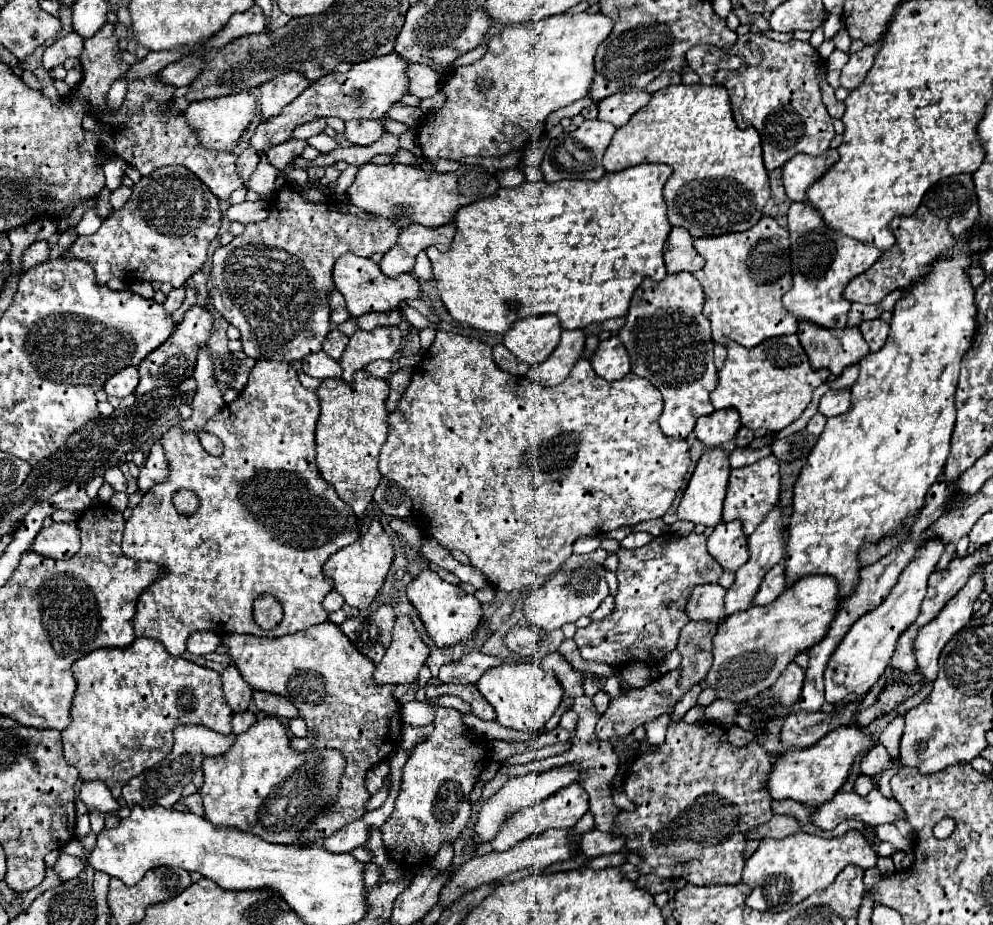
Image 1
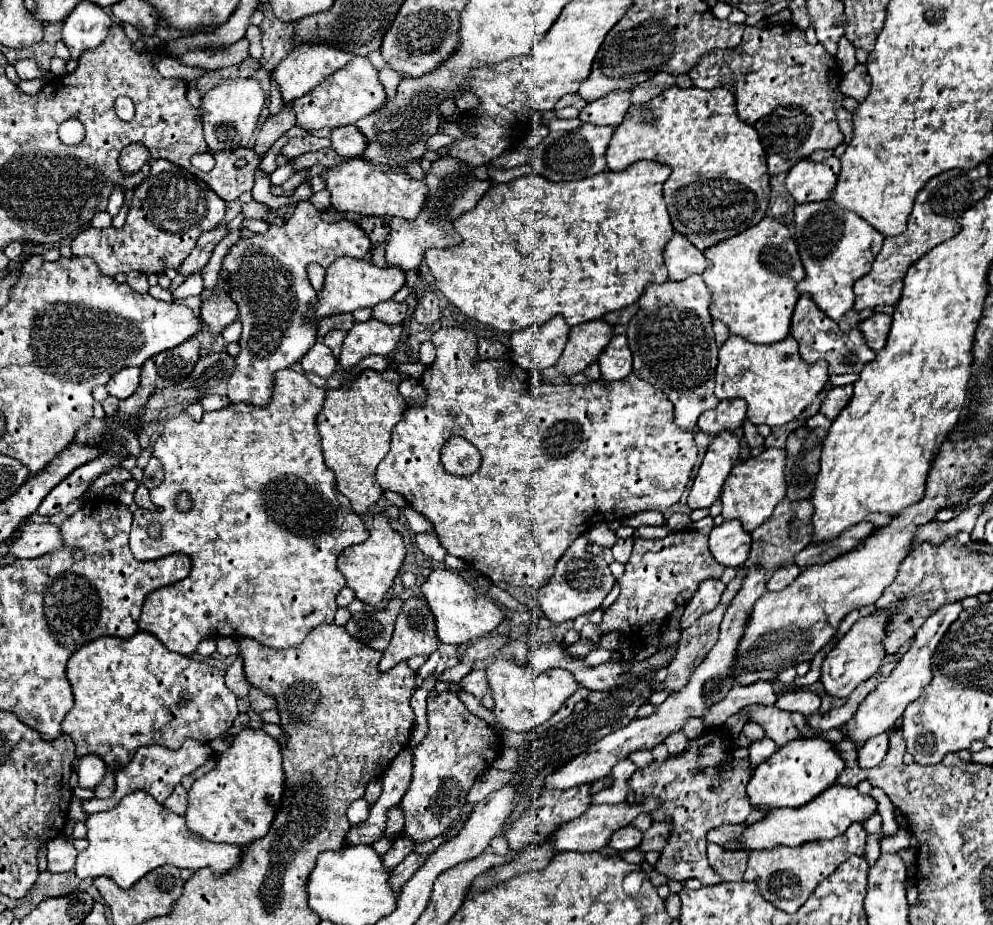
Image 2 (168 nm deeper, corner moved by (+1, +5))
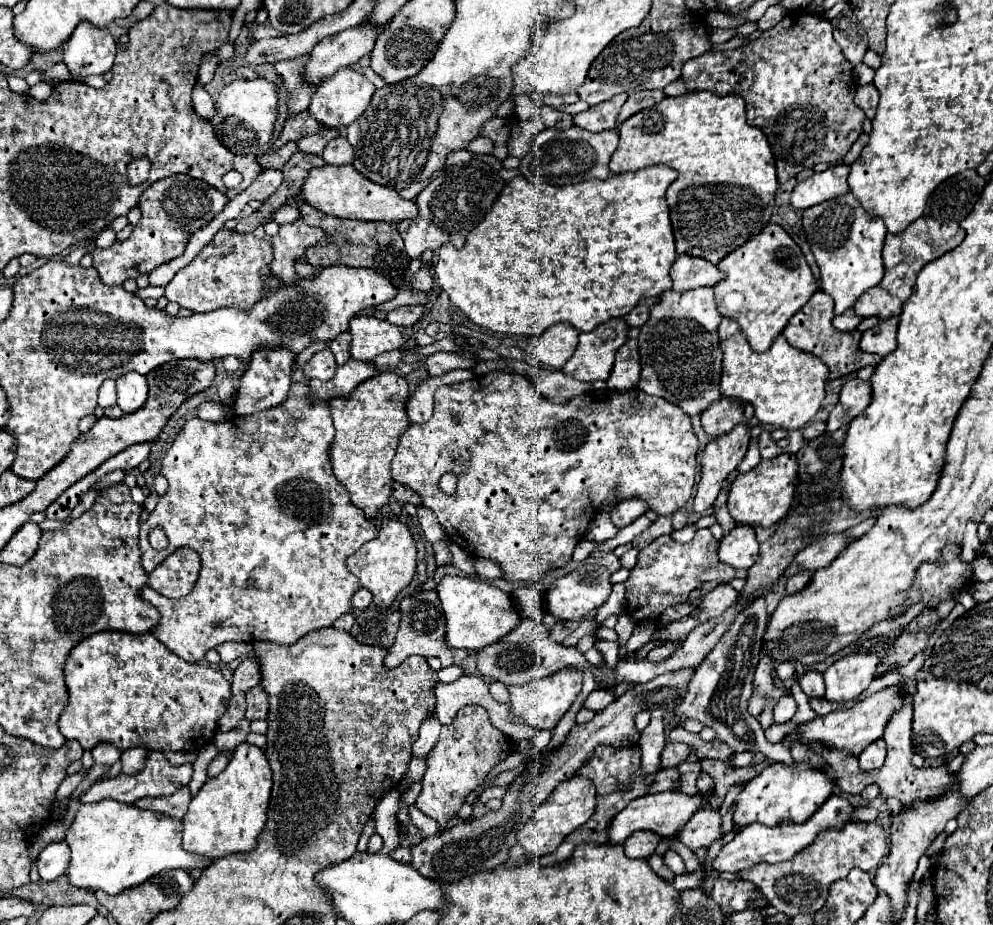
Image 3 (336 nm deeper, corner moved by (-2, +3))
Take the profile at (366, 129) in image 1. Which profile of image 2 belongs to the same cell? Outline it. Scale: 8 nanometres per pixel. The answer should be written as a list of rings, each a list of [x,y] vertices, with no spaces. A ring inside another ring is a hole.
[[[347,125],[347,127],[337,127],[331,133],[331,147],[343,155],[343,157],[353,157],[353,155],[363,155],[365,151],[365,135],[355,127],[355,125]]]

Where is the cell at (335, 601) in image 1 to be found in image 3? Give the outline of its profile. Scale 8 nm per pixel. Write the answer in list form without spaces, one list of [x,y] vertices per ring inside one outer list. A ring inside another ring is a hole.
[[[360,589],[360,591],[356,591],[356,595],[352,597],[352,605],[354,605],[356,609],[366,609],[370,603],[372,603],[372,593],[370,593],[368,589]]]

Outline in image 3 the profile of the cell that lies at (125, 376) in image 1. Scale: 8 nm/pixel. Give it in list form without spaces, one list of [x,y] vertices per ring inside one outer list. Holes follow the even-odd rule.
[[[124,373],[122,377],[116,379],[116,387],[118,387],[118,407],[124,413],[134,413],[146,403],[148,383],[144,375]]]

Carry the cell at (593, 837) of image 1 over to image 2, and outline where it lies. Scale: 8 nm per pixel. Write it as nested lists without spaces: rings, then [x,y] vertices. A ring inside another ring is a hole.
[[[627,825],[619,831],[615,831],[609,839],[609,847],[617,849],[617,851],[627,851],[627,849],[635,849],[641,843],[643,833],[639,829],[635,829],[633,825]]]

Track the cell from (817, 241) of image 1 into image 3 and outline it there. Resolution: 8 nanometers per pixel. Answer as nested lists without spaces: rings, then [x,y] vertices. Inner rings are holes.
[[[852,193],[806,209],[802,215],[802,225],[820,267],[822,291],[834,297],[834,313],[840,315],[850,309],[864,291],[876,287],[882,281],[882,247],[888,233],[886,225],[876,215],[868,213]]]

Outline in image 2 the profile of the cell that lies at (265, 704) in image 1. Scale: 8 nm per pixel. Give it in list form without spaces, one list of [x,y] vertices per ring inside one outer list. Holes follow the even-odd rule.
[[[251,687],[251,693],[249,693],[249,699],[251,699],[251,709],[255,713],[261,713],[265,709],[277,709],[277,699],[271,697],[271,695],[265,695],[263,691]]]

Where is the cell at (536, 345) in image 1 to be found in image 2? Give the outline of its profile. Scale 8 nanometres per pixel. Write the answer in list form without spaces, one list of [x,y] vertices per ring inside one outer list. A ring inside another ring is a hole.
[[[555,315],[543,325],[525,327],[517,333],[511,333],[513,359],[523,369],[543,371],[553,367],[563,353],[565,341],[569,337],[569,325],[565,317]]]

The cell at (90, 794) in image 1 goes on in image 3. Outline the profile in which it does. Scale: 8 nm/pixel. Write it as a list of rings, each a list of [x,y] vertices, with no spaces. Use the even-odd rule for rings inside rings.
[[[100,743],[100,745],[96,745],[92,749],[92,757],[94,757],[96,763],[108,763],[108,765],[112,765],[114,761],[120,759],[120,755],[122,755],[122,751],[118,747],[110,745],[110,743]]]

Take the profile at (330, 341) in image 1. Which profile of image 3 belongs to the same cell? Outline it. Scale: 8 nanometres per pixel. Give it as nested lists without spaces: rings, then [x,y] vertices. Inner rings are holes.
[[[340,333],[340,335],[332,341],[330,349],[332,349],[338,365],[344,365],[344,363],[350,359],[350,341],[352,341],[352,335],[350,335],[350,333]]]

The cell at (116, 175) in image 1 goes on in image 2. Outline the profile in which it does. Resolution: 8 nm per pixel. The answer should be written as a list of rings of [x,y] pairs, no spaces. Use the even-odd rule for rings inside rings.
[[[115,185],[113,187],[113,191],[111,191],[111,195],[109,195],[109,205],[107,205],[107,211],[109,211],[109,215],[113,217],[117,211],[119,211],[119,207],[123,205],[123,187],[121,185]]]

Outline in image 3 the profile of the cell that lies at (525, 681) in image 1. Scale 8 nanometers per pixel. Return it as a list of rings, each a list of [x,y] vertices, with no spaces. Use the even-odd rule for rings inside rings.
[[[562,669],[562,671],[556,671],[548,677],[536,679],[532,683],[526,683],[520,687],[510,687],[508,691],[510,691],[510,707],[516,717],[522,717],[528,725],[536,727],[536,731],[554,729],[556,723],[572,707],[578,693],[582,691],[582,673],[576,669]]]

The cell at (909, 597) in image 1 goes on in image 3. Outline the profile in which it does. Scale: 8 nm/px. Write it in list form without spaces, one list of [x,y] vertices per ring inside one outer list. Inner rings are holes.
[[[858,653],[838,659],[824,673],[826,699],[828,701],[850,701],[856,699],[876,677],[878,657],[872,653]]]

